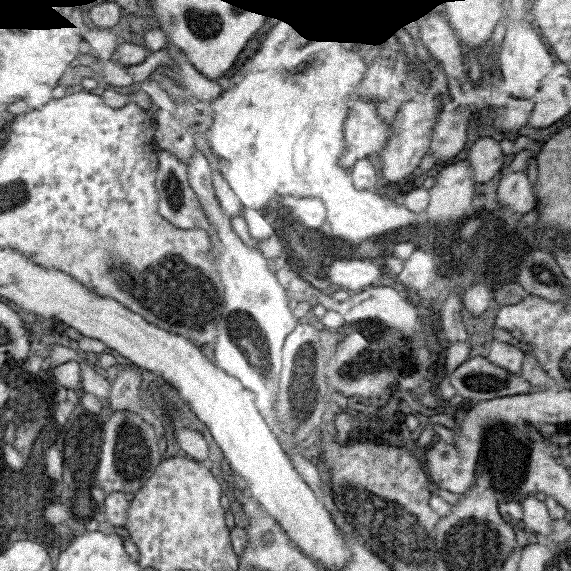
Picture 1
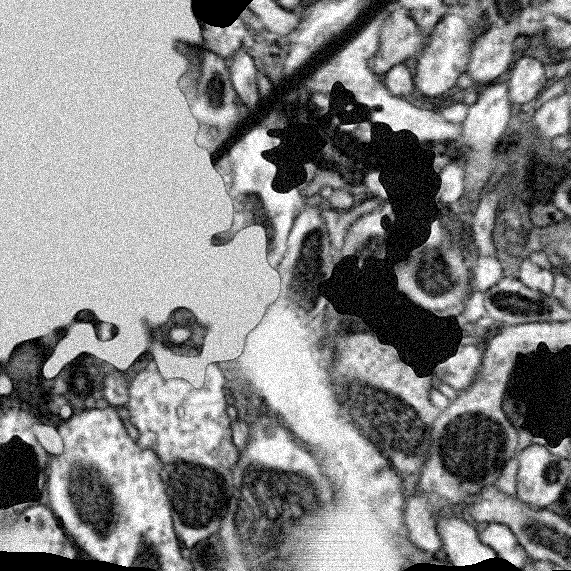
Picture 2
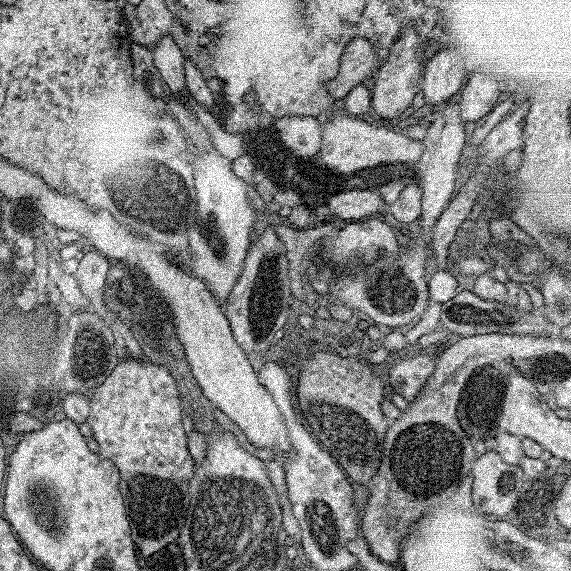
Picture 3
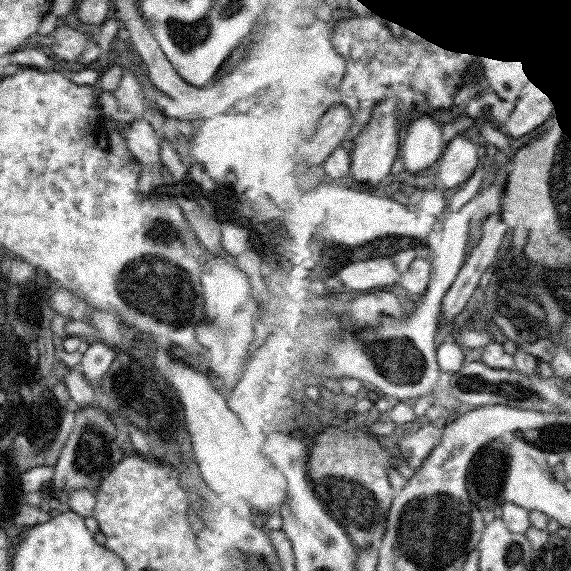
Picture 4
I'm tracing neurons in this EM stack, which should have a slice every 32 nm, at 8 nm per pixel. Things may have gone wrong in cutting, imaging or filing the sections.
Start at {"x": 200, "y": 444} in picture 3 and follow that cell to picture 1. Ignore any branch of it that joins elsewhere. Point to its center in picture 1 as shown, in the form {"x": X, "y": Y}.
{"x": 240, "y": 537}

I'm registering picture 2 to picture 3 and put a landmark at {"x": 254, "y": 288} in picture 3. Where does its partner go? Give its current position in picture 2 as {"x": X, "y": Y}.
{"x": 295, "y": 271}

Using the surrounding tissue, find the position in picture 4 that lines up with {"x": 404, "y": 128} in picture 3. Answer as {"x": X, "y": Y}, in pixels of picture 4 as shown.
{"x": 385, "y": 192}

